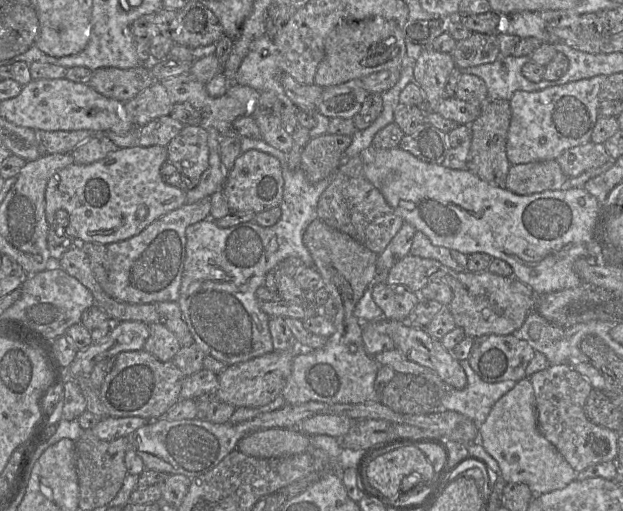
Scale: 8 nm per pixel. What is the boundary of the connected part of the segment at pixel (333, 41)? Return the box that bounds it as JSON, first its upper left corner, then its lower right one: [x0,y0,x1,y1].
[315,16,406,88]

